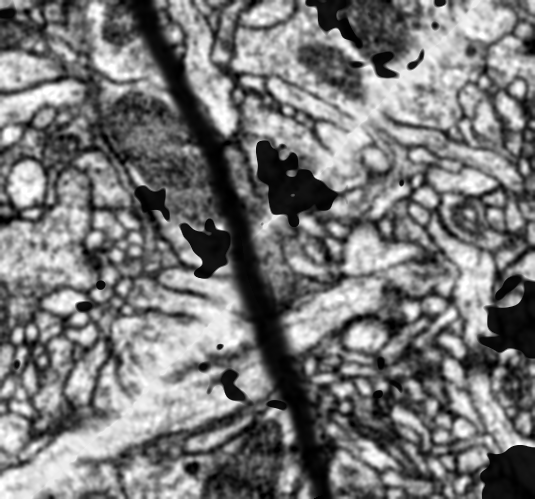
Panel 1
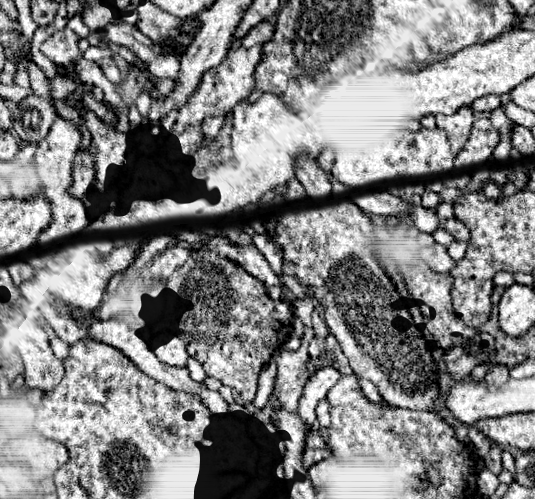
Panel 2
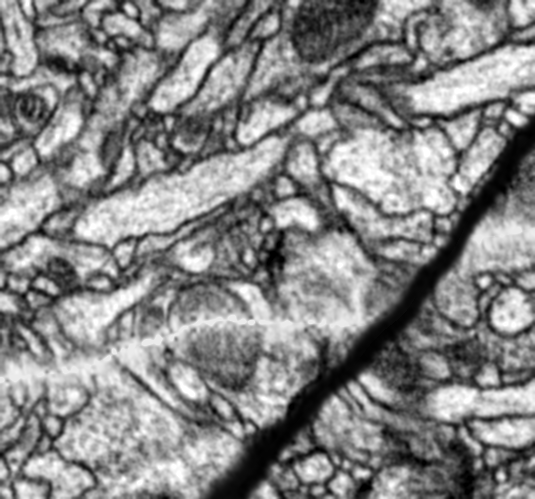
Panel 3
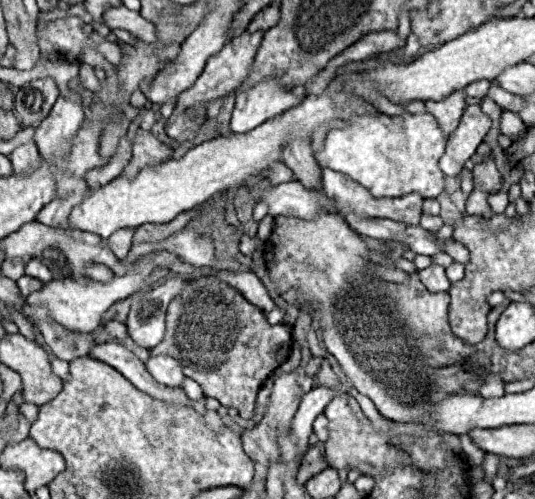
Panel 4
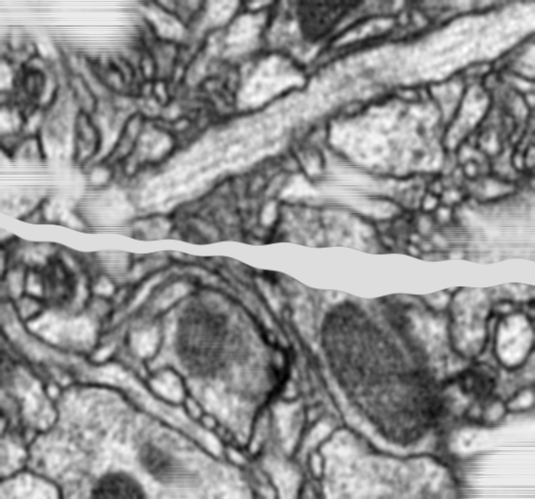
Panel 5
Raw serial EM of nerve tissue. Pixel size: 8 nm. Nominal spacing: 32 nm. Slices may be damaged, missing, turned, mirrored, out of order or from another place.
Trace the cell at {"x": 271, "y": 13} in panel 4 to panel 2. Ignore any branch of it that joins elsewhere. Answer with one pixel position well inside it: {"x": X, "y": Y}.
{"x": 266, "y": 30}

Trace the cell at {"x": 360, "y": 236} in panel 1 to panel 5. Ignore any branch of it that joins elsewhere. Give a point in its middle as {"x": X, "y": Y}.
{"x": 156, "y": 231}

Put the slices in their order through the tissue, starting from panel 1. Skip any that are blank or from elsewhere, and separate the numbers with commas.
1, 5, 2, 4, 3

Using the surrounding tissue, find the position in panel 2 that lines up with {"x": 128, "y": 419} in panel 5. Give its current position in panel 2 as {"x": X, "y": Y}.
{"x": 133, "y": 380}

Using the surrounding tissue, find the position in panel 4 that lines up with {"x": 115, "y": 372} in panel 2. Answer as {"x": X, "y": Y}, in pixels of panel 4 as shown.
{"x": 112, "y": 389}

